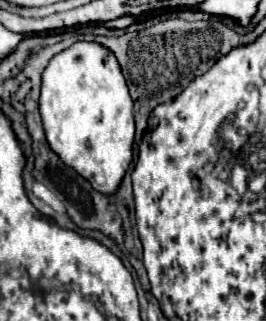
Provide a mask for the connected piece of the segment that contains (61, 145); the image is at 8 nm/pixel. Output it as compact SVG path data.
M86 40L58 52L42 72L40 114L46 140L60 160L88 178L94 190L116 192L132 162L134 102L114 52Z

